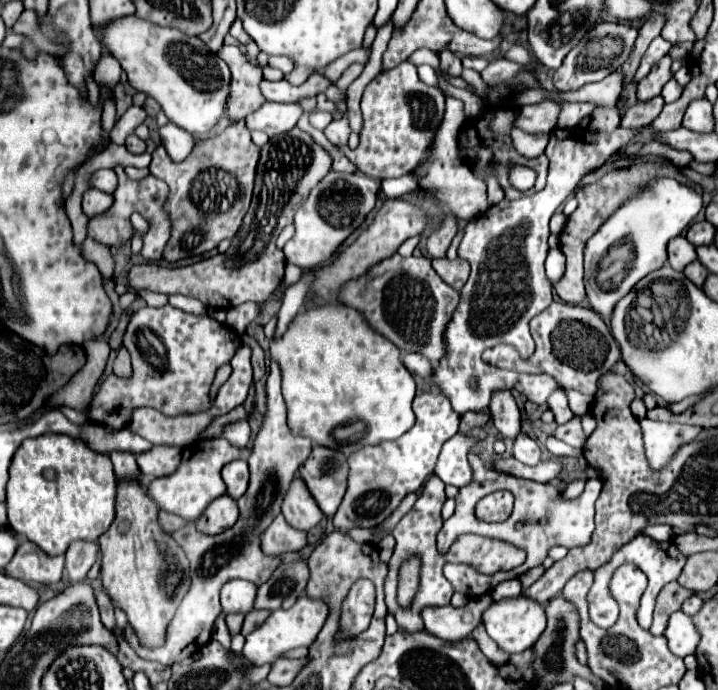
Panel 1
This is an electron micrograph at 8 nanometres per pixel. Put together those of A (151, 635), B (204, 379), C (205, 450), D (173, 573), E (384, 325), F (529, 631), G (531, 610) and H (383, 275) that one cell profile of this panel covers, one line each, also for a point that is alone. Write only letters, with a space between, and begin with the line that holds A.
A D
B
C
E H
F G

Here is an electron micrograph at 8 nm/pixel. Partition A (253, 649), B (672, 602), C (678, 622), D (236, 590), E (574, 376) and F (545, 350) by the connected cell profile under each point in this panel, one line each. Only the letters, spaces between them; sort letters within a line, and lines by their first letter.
A
B
C
D
E F

